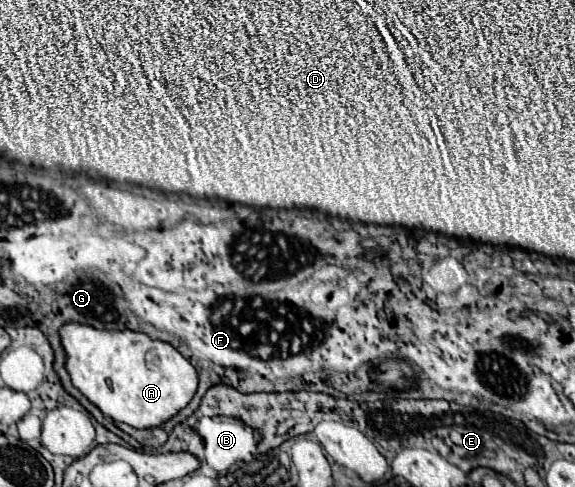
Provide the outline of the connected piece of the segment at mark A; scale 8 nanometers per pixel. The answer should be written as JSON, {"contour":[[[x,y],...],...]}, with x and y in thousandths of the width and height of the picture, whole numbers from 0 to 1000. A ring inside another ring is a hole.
{"contour":[[[120,663],[106,671],[106,704],[117,725],[117,762],[127,778],[127,791],[165,828],[186,856],[197,864],[221,869],[235,881],[280,877],[287,864],[304,856],[343,803],[343,762],[336,749],[294,704],[270,700],[252,684],[238,680],[169,680],[151,667]]]}

